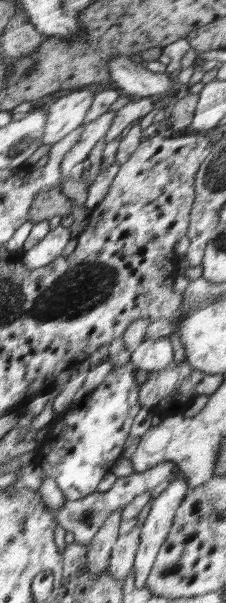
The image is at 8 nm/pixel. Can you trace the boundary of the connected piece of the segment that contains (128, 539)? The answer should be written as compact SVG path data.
M173 477L166 478L162 483L160 483L160 485L154 487L150 500L146 505L144 505L142 511L140 511L139 515L136 517L136 526L129 533L120 535L120 537L115 541L108 565L108 575L110 575L112 579L123 580L124 577L126 577L126 575L128 575L128 573L133 569L135 555L140 543L142 523L146 520L154 499L168 487L172 478Z

